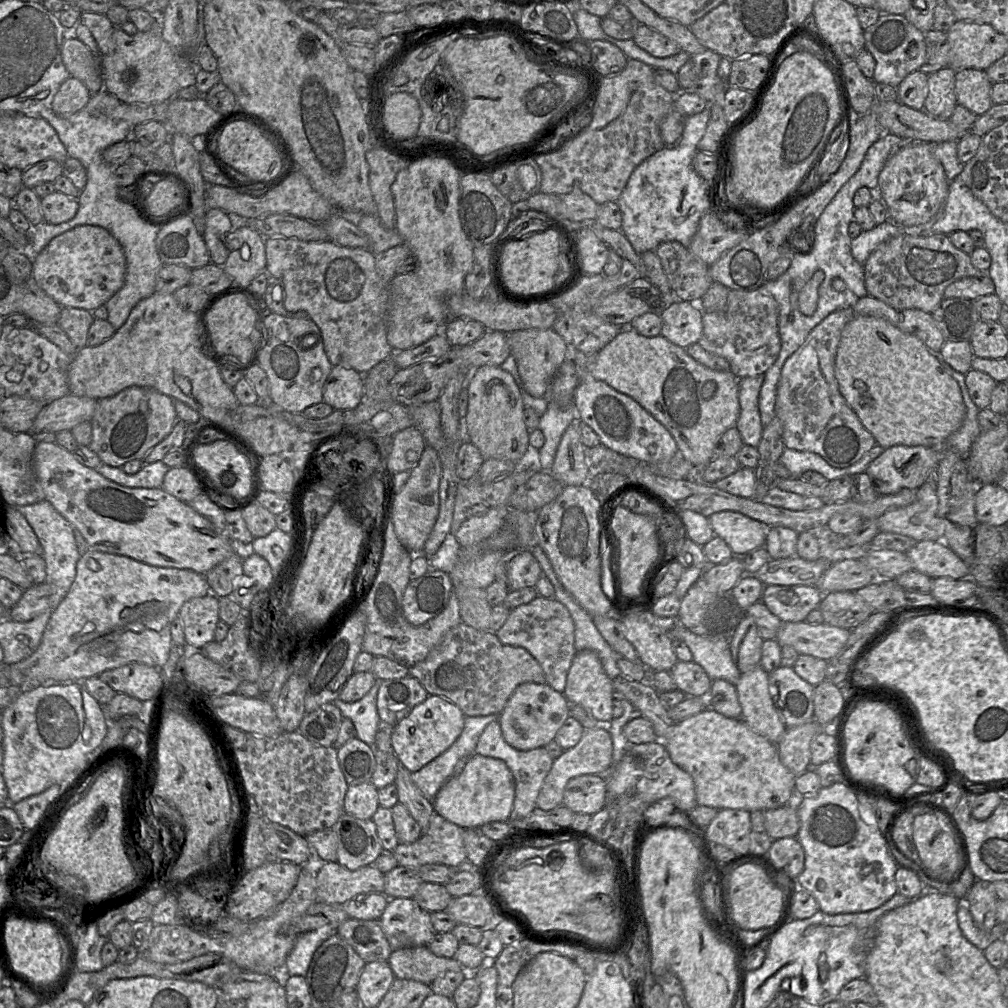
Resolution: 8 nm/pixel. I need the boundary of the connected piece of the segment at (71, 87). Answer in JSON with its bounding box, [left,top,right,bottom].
[52,76,91,116]

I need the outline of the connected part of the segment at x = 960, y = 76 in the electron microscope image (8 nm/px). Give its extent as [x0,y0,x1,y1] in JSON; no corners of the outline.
[955,68,993,116]

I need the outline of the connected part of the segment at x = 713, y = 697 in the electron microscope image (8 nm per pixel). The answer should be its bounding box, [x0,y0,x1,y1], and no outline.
[707,679,742,719]

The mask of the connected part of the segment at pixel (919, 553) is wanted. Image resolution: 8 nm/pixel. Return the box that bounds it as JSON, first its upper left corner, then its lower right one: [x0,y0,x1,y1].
[906,541,970,579]

